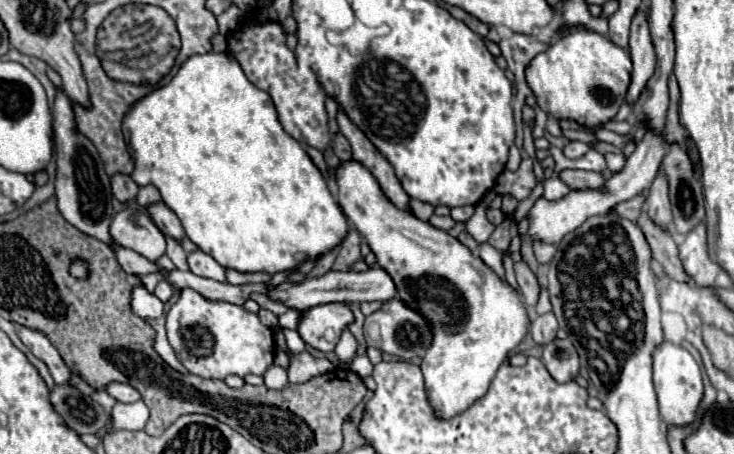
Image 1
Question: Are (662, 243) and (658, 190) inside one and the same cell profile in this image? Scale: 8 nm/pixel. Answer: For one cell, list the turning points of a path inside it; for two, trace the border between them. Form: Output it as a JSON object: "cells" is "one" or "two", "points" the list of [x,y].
{"cells":"two","points":[[642,210],[645,210],[649,214],[649,217],[655,223],[657,223],[658,226],[663,227],[665,231],[670,231]]}

